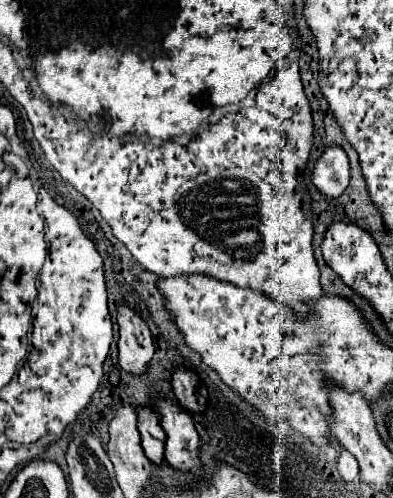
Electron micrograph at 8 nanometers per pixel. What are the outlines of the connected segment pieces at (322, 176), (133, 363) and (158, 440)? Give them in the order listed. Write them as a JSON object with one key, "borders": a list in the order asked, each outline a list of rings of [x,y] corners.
{"borders":[[[[339,145],[325,147],[313,167],[313,185],[327,199],[337,199],[349,183],[347,153]]],[[[117,303],[117,325],[119,325],[119,363],[129,373],[143,373],[153,357],[153,341],[147,323],[127,303]]],[[[137,407],[137,429],[141,433],[141,445],[153,463],[163,463],[165,433],[159,425],[159,417],[151,407]]]]}

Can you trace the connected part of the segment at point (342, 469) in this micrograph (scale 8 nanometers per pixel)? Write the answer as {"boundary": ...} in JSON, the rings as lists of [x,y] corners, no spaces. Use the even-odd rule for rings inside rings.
{"boundary":[[[343,451],[343,453],[339,455],[337,469],[339,469],[339,473],[341,473],[341,477],[343,477],[345,481],[355,481],[355,479],[359,477],[357,459],[355,459],[351,453],[347,453],[347,451]]]}

